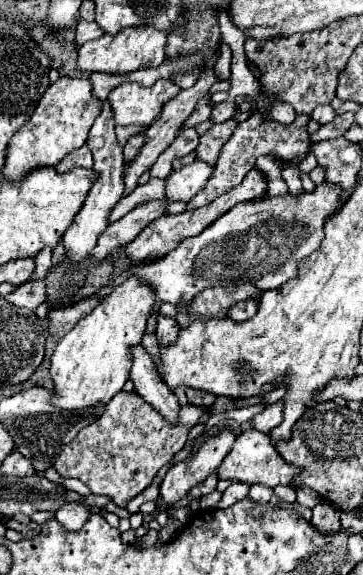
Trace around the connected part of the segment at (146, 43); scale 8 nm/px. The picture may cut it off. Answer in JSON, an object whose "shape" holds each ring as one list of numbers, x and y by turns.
{"shape":[[151,26,125,28,115,36,103,34,99,40,87,42,77,50,77,68,81,72,105,72,105,74,129,74,141,68,159,66,165,58,165,32,155,30]]}

